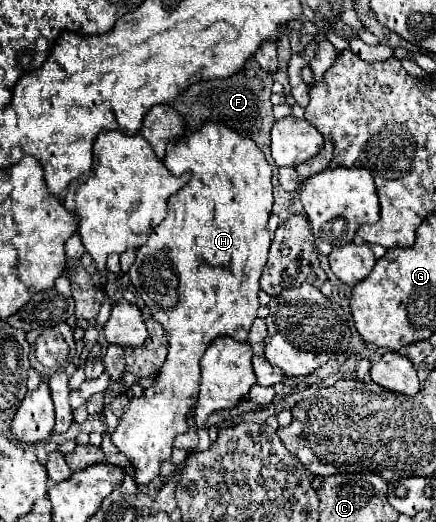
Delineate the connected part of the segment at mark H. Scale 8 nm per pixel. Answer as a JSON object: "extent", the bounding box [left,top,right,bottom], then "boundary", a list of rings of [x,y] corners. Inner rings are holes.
{"extent":[112,120,272,486],"boundary":[[[204,120],[198,128],[194,130],[186,130],[176,142],[172,142],[168,148],[166,148],[166,156],[164,156],[164,166],[174,174],[174,176],[182,176],[186,170],[192,170],[192,178],[176,192],[170,196],[168,200],[168,216],[162,224],[158,224],[152,232],[150,232],[150,238],[144,246],[138,248],[136,252],[136,262],[130,266],[128,270],[128,276],[130,276],[130,284],[136,288],[136,292],[144,298],[146,306],[150,308],[150,314],[154,320],[158,320],[164,330],[170,334],[170,340],[168,340],[168,358],[164,362],[164,366],[160,368],[160,374],[158,374],[158,380],[154,386],[146,388],[144,390],[144,396],[142,398],[134,398],[128,408],[124,410],[122,418],[120,418],[120,424],[118,428],[112,432],[112,444],[130,460],[132,468],[134,468],[134,482],[138,482],[138,486],[144,486],[144,484],[150,484],[158,474],[160,474],[160,468],[162,468],[162,462],[170,458],[172,454],[172,442],[174,438],[180,434],[180,432],[186,432],[186,414],[188,410],[196,404],[198,400],[198,386],[200,386],[200,358],[204,356],[208,344],[218,338],[218,336],[230,336],[234,340],[240,340],[244,342],[246,336],[248,336],[248,330],[256,318],[256,310],[258,310],[258,280],[260,280],[260,272],[266,264],[266,256],[268,256],[268,248],[270,248],[270,242],[272,242],[272,234],[268,232],[268,216],[270,216],[270,210],[272,210],[272,170],[270,170],[270,164],[266,162],[262,150],[258,148],[258,144],[250,138],[250,134],[242,134],[234,128],[230,128],[228,124],[222,124],[222,122],[214,122],[214,120]]]}

